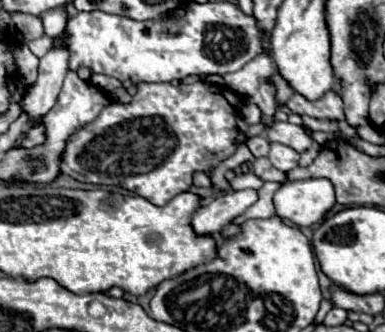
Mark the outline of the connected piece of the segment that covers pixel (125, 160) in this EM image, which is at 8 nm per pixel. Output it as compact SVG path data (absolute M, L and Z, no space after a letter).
M140 82L136 88L138 88L138 90L136 90L136 94L134 94L134 98L132 98L130 104L122 104L122 102L112 102L112 104L108 104L94 122L90 122L88 126L84 126L82 130L78 130L76 134L70 136L70 140L66 142L64 154L62 154L62 174L72 176L72 178L78 180L78 182L120 186L120 188L124 188L124 190L130 190L130 192L134 192L134 194L150 200L150 202L156 204L156 206L164 206L164 204L170 202L176 194L190 190L194 172L212 172L222 160L230 158L230 156L236 152L236 138L238 138L238 134L240 134L238 124L236 124L236 120L238 120L236 110L238 110L238 106L240 106L240 96L234 94L234 92L230 92L226 86L216 86L216 84L206 84L206 82L194 82L194 84L182 84L182 86L174 86L174 84L166 84L166 82Z

